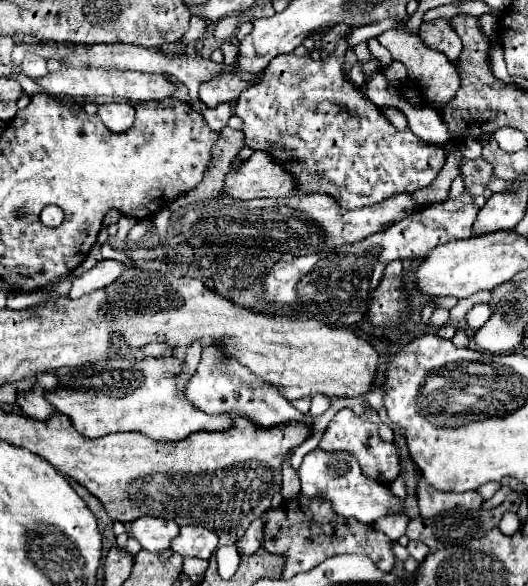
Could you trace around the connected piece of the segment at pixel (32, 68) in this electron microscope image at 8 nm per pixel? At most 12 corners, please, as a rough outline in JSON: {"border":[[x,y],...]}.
{"border":[[45,57],[23,61],[23,73],[31,79],[47,73]]}

